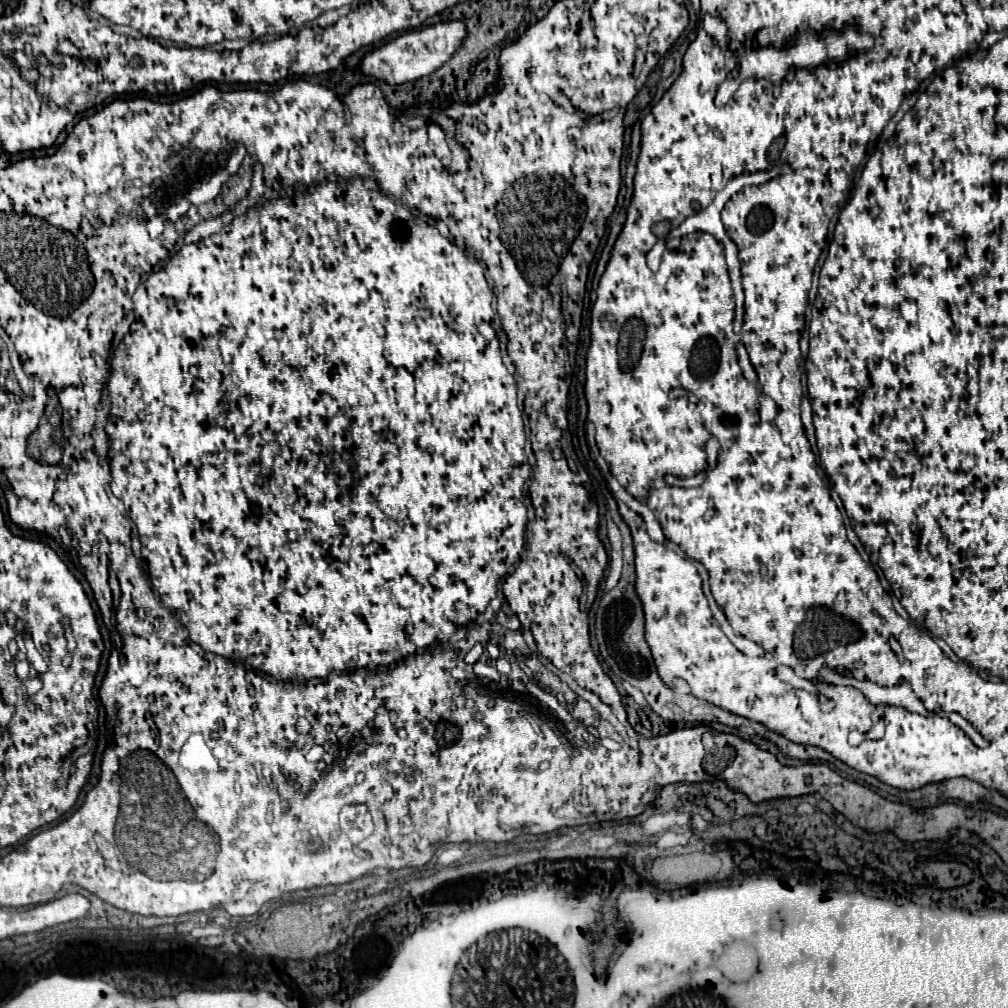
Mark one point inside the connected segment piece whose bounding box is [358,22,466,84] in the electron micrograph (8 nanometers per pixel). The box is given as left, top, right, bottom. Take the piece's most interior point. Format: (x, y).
(411, 55)

